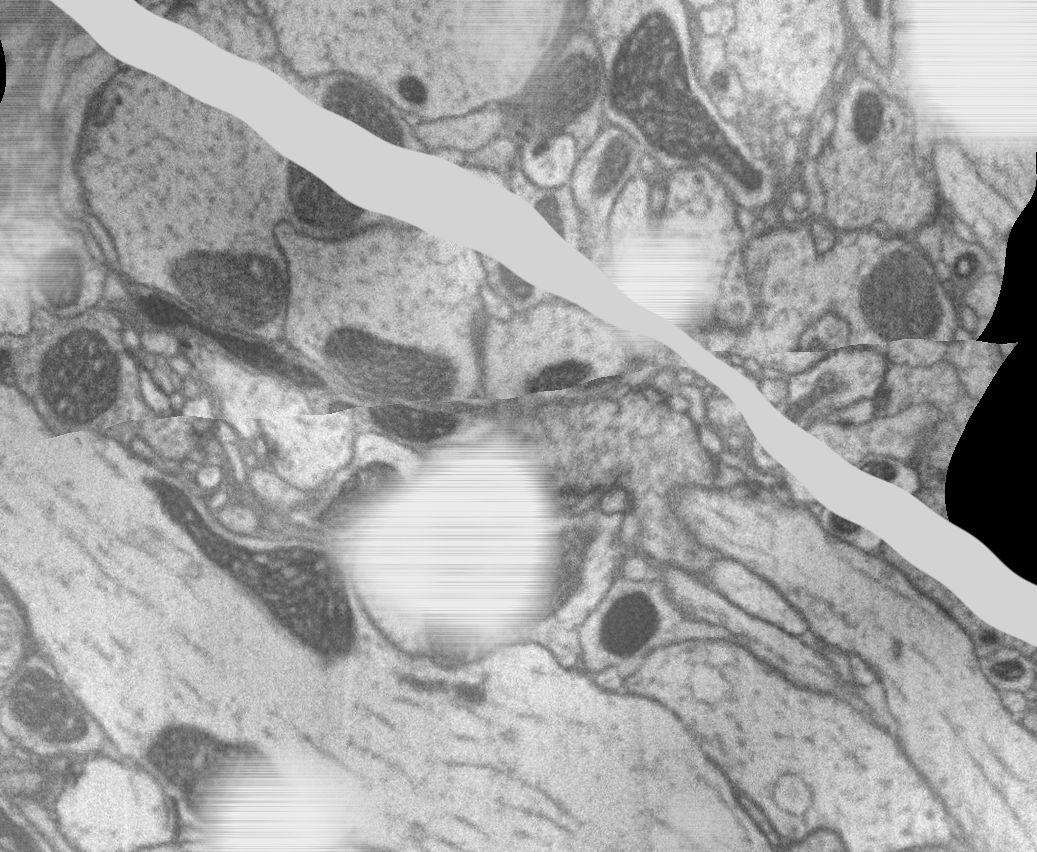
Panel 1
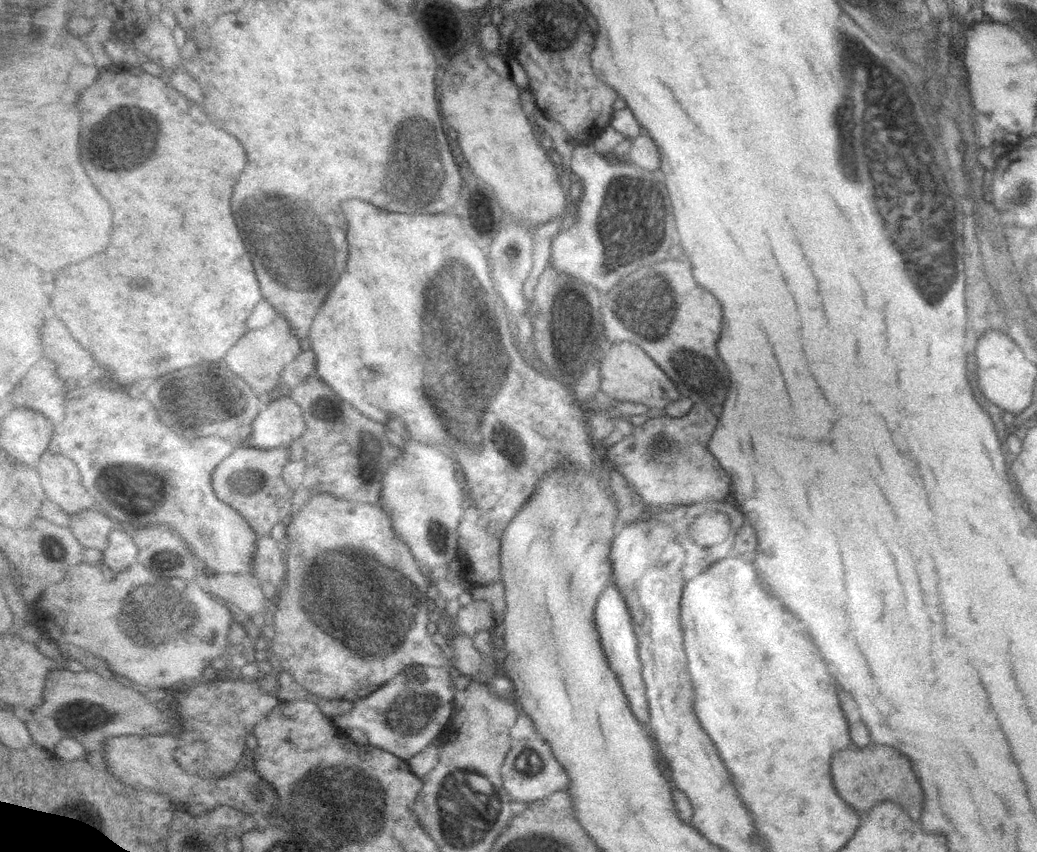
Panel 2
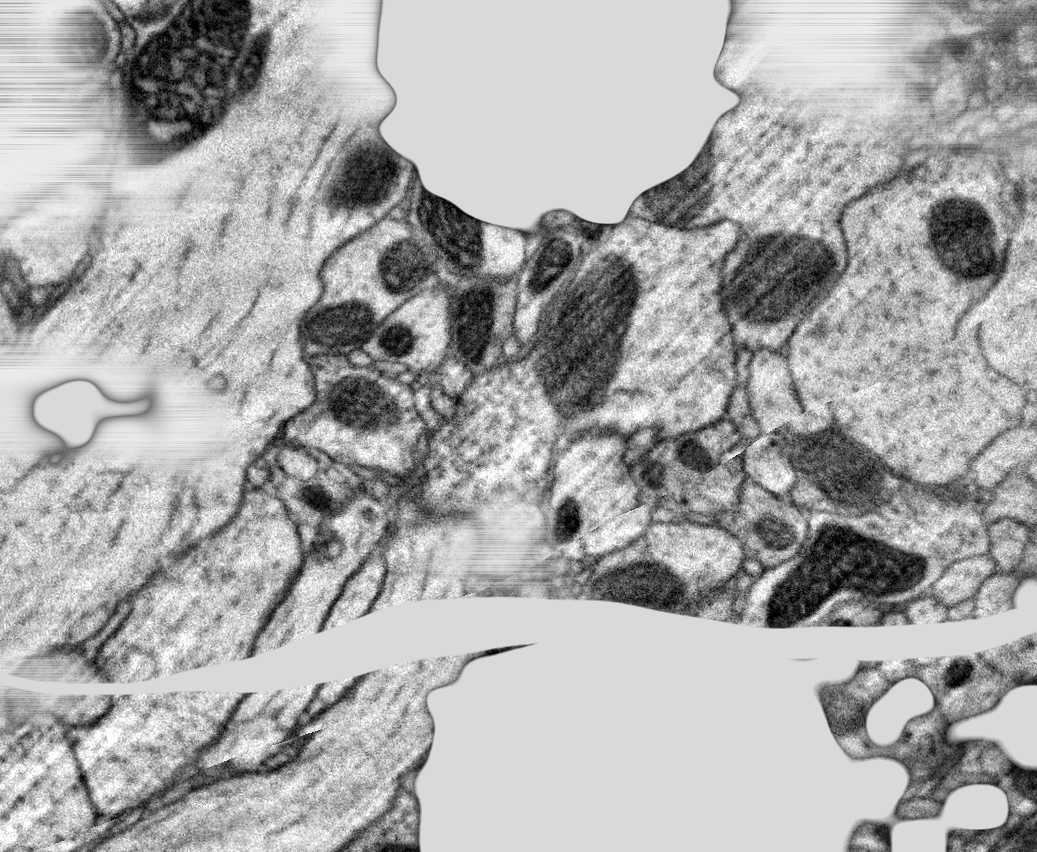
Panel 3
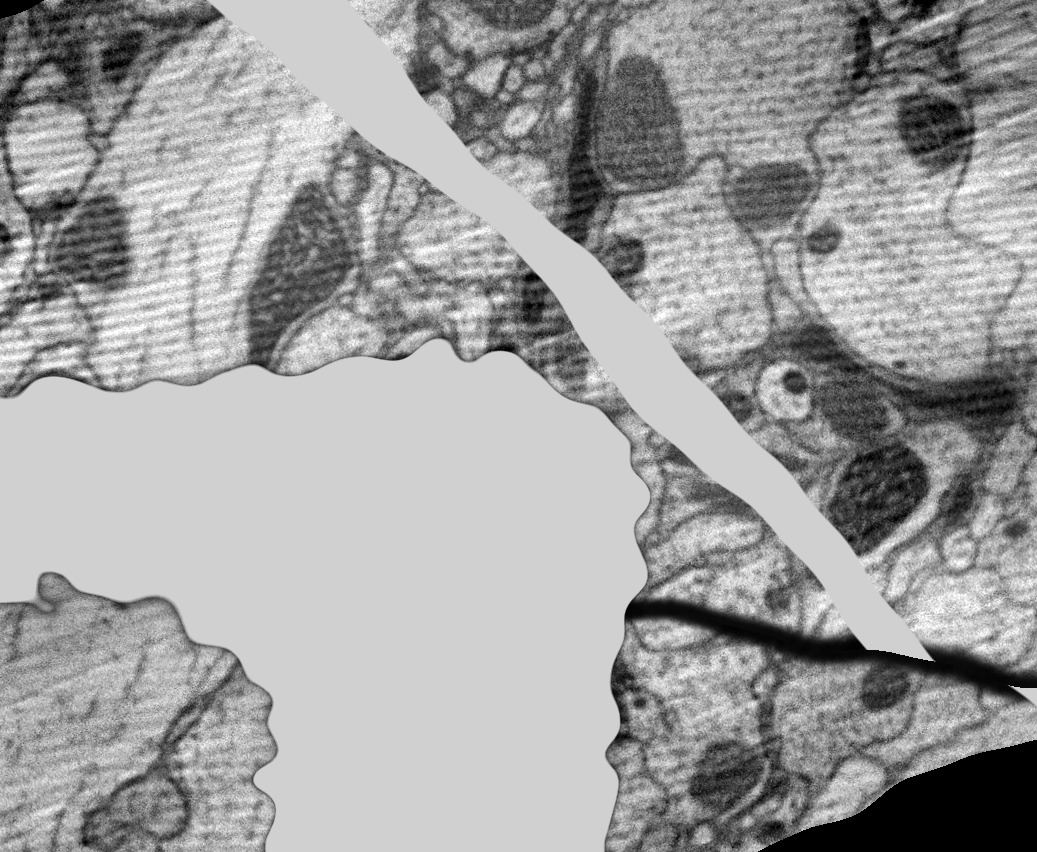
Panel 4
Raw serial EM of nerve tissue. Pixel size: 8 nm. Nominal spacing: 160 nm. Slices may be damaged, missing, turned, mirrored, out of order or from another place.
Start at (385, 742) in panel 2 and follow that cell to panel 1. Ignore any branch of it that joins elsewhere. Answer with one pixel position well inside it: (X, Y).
(852, 374)

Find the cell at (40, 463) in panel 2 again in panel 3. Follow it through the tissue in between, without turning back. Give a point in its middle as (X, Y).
(960, 583)

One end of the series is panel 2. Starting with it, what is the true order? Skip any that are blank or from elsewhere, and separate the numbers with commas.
2, 3, 1, 4

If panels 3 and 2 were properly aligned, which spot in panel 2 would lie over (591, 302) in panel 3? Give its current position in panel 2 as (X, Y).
(460, 305)

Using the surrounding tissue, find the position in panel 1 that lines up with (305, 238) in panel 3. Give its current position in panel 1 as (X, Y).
(362, 653)

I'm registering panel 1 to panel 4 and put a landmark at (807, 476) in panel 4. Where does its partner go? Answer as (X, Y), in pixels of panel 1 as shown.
(621, 150)

